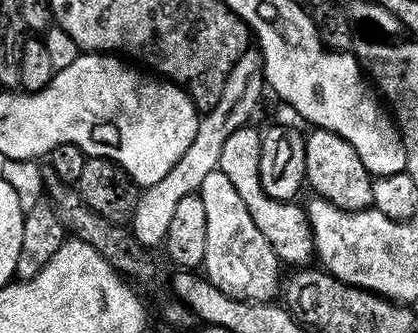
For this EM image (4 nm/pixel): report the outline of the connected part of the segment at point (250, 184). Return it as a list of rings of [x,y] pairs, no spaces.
[[[247,125],[223,147],[220,169],[227,180],[231,180],[235,192],[239,192],[243,204],[247,204],[247,212],[251,212],[251,220],[255,220],[255,228],[263,232],[267,244],[276,252],[278,258],[286,267],[301,266],[304,262],[314,261],[315,243],[313,240],[313,226],[309,223],[309,215],[293,202],[276,202],[268,198],[263,188],[261,179],[261,140],[262,131],[253,130],[252,125]]]

